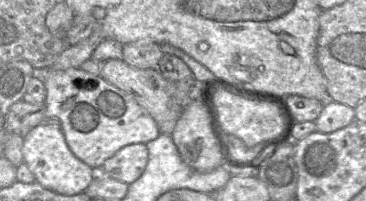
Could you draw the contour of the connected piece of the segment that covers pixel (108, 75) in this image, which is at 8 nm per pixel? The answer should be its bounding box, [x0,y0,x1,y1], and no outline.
[100,59,184,135]

